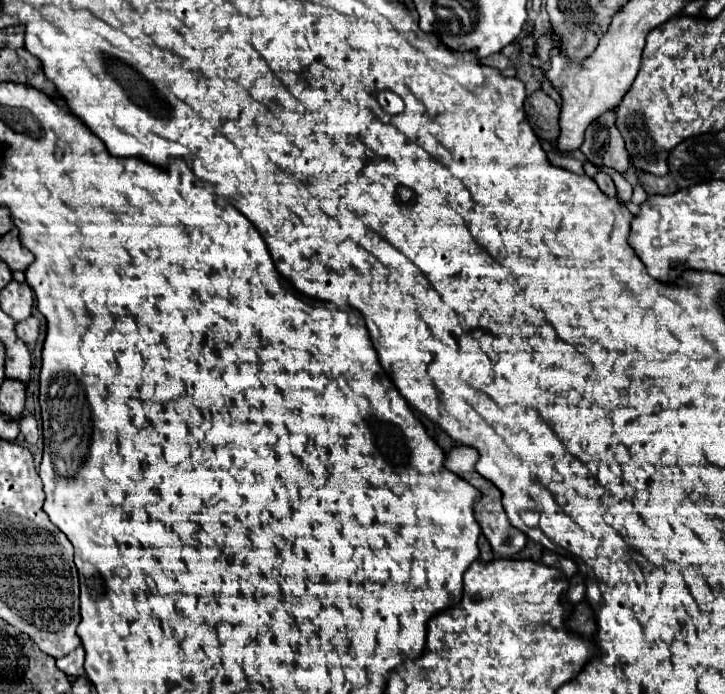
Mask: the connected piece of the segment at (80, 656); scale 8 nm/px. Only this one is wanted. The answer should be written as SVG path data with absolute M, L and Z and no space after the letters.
M79 646L79 648L75 648L73 652L69 652L67 656L63 656L63 658L59 658L57 660L57 668L59 670L63 670L67 676L81 676L81 674L85 674L85 670L83 670L83 660L85 660L85 652L83 652L83 646Z

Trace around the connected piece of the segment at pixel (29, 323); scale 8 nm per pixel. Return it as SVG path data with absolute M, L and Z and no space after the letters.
M29 316L27 320L17 322L15 324L15 332L25 344L35 344L37 336L39 336L39 320L35 316Z

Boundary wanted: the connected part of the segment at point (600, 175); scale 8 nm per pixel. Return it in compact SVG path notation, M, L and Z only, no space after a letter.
M599 170L593 180L597 182L597 186L599 186L607 196L615 196L615 184L613 184L611 176L607 176L603 170Z

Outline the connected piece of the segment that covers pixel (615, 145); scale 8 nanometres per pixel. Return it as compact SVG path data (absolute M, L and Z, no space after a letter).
M615 110L601 114L593 124L589 124L581 152L595 166L609 166L621 174L629 168L629 152L621 132L615 126Z

